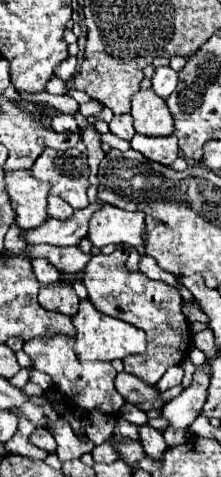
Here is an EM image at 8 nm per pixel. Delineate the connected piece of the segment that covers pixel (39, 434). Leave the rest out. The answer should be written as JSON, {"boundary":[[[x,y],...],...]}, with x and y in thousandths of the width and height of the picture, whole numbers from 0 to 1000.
{"boundary":[[[154,899],[154,908],[136,912],[136,929],[208,945],[253,945],[253,925],[217,899]]]}

